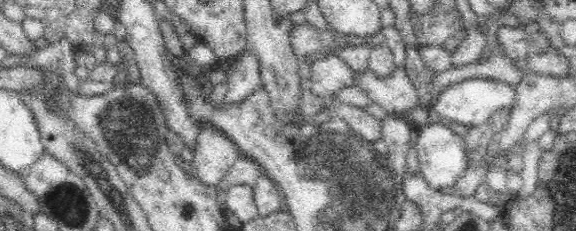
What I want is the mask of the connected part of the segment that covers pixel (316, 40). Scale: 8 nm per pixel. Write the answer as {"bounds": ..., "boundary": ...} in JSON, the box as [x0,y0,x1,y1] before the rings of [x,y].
{"bounds":[290,24,348,57],"boundary":[[[295,24],[290,31],[290,45],[296,56],[316,57],[318,53],[330,53],[336,45],[348,47],[344,39],[346,35],[333,29],[317,29],[316,25]]]}

